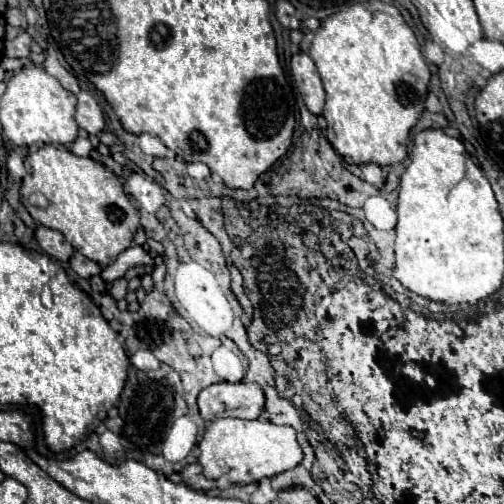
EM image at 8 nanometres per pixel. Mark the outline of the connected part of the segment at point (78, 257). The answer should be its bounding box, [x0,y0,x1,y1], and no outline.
[69,253,103,279]

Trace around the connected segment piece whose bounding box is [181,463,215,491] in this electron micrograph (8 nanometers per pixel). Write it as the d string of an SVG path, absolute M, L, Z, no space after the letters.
M199 463L187 465L187 467L181 471L181 477L183 477L185 485L189 485L189 487L193 487L193 489L199 489L199 491L209 491L209 489L215 487L215 481L209 481L209 479L203 477Z

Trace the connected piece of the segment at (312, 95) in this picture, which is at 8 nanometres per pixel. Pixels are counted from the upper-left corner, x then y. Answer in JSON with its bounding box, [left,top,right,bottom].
[291,53,325,115]

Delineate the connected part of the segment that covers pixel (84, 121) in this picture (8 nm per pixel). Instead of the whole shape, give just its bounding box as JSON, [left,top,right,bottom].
[75,91,105,135]

